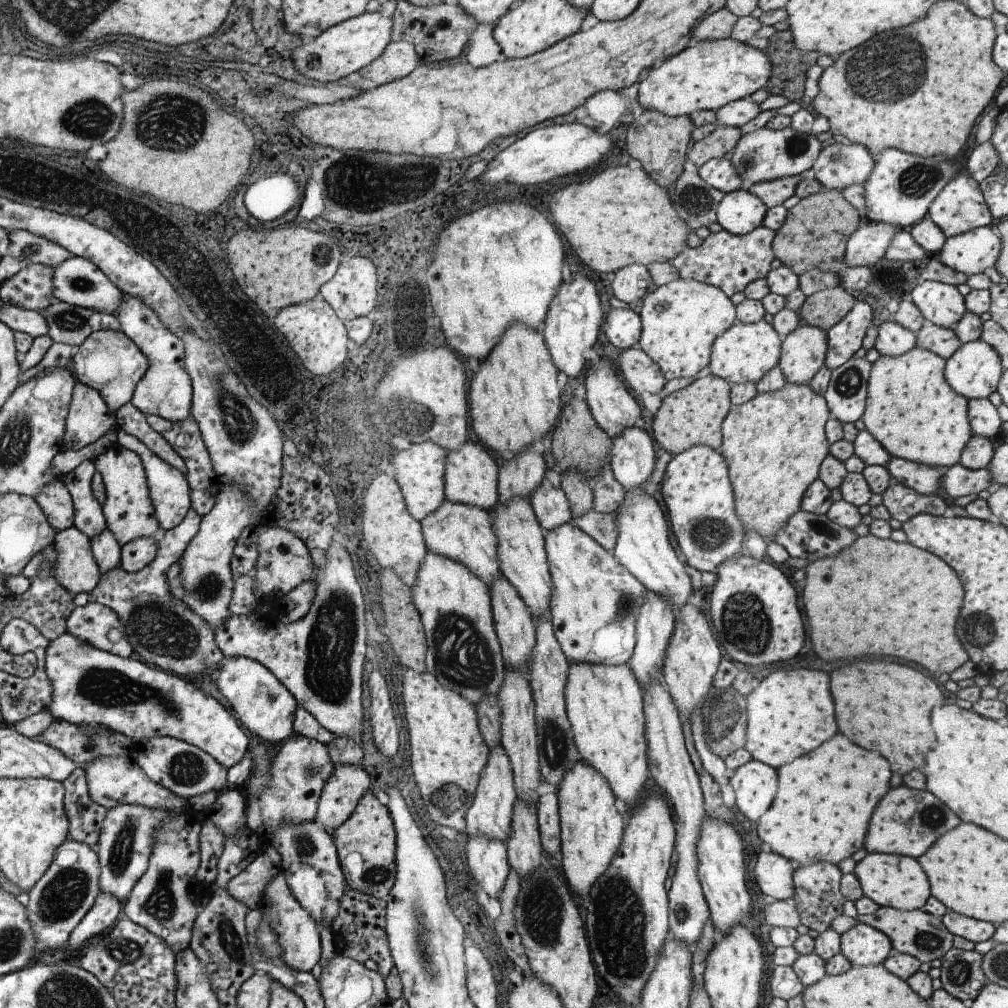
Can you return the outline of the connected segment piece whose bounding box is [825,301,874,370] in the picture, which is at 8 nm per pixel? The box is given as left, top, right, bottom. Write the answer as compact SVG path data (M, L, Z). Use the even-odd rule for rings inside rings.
M858 301L836 326L828 330L826 368L832 370L842 366L863 347L863 340L872 318L872 308L866 302Z

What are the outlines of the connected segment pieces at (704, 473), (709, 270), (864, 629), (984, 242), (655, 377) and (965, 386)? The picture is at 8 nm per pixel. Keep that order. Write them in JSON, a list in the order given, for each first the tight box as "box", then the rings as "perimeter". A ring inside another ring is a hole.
[{"box":[660,445,746,573],"perimeter":[[[700,445],[678,454],[668,463],[660,486],[675,543],[692,568],[714,573],[726,559],[741,551],[746,532],[738,520],[729,464],[720,451]]]},{"box":[670,224,777,296],"perimeter":[[[763,224],[745,235],[734,235],[727,230],[711,233],[702,239],[696,248],[686,248],[680,252],[670,264],[676,268],[680,279],[694,279],[722,289],[726,296],[743,292],[750,283],[765,278],[769,273],[770,264],[775,259],[773,241],[777,234]]]},{"box":[802,534,968,674],"perimeter":[[[869,534],[858,537],[852,546],[836,556],[814,560],[804,571],[806,585],[802,598],[806,616],[812,622],[810,630],[818,656],[828,660],[842,656],[890,656],[914,662],[932,674],[950,674],[968,660],[956,638],[956,620],[960,616],[964,588],[956,571],[935,554],[909,542],[900,543],[892,538],[882,539]]]},{"box":[936,225,1000,277],"perimeter":[[[987,225],[947,237],[936,257],[942,264],[969,277],[995,266],[1000,251],[1000,234]]]},{"box":[616,346,667,395],"perimeter":[[[639,346],[623,350],[616,364],[626,378],[626,384],[639,395],[644,392],[660,394],[666,386],[667,380],[660,366]]]},{"box":[946,338,1003,399],"perimeter":[[[981,338],[964,343],[946,361],[950,388],[967,399],[982,399],[997,390],[1003,373],[1000,355]]]}]

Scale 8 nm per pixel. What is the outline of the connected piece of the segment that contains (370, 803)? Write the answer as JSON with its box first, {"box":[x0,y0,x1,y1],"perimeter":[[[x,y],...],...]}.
{"box":[332,792,397,900],"perimeter":[[[366,792],[354,808],[353,816],[332,834],[350,888],[380,900],[388,898],[394,886],[397,864],[397,825],[394,824],[390,807],[382,804],[378,796]]]}

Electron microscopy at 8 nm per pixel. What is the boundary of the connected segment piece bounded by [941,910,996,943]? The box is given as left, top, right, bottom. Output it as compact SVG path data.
M947 910L941 920L952 935L962 936L975 943L993 938L996 930L996 926L991 922L976 920L954 911Z

